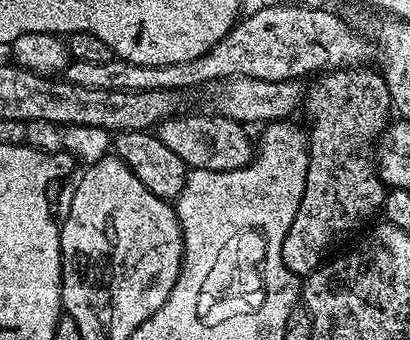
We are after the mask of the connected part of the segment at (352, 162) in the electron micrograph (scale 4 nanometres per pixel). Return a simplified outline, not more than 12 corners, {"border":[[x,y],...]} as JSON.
{"border":[[379,71],[307,89],[306,186],[282,242],[295,276],[384,207],[370,149],[394,109]]}

